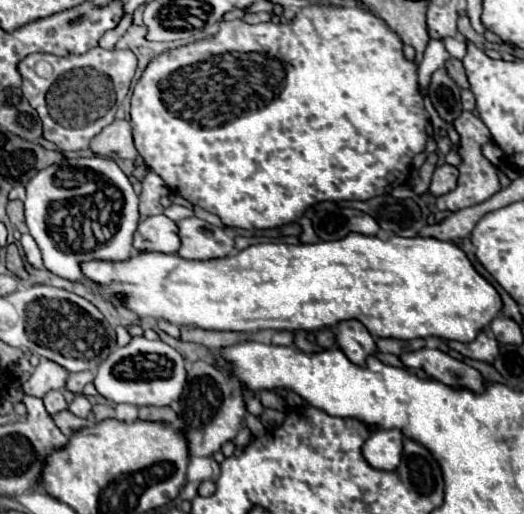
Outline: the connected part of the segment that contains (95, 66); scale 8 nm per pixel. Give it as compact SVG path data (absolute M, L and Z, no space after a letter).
M91 48L89 52L81 56L63 56L57 58L53 54L31 54L19 62L19 72L23 76L23 96L29 100L29 104L37 110L41 122L43 122L43 136L57 144L59 150L89 150L91 140L115 120L115 112L121 104L121 100L127 96L131 80L135 76L137 60L133 52L127 50L103 50L103 48Z

